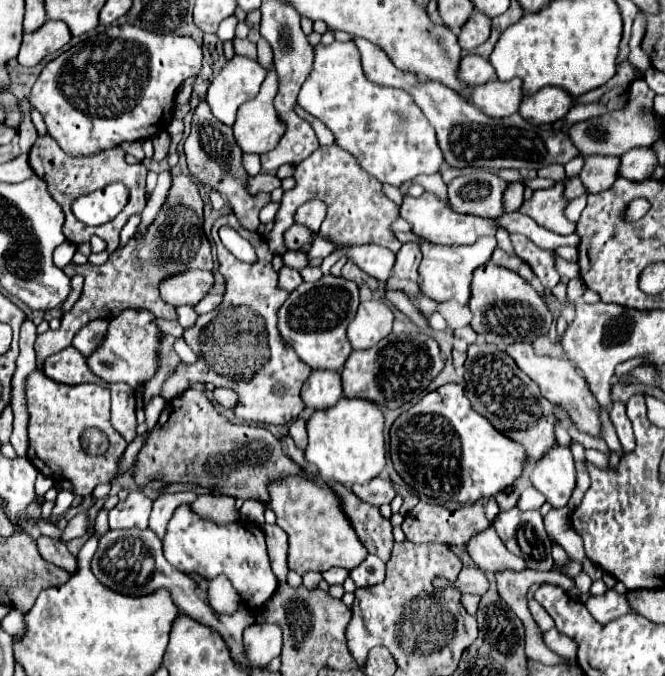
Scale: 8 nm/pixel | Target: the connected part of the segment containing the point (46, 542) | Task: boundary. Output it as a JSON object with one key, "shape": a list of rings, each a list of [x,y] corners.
{"shape":[[[41,535],[41,537],[37,537],[37,549],[39,549],[39,555],[45,561],[63,567],[69,573],[75,573],[77,571],[77,559],[75,559],[75,555],[71,555],[67,551],[67,547],[65,547],[63,541]]]}

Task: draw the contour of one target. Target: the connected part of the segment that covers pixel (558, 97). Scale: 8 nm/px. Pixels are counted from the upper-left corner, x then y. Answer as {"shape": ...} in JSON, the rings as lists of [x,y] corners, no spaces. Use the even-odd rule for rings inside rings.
{"shape":[[[559,87],[541,89],[535,95],[523,97],[519,105],[519,115],[531,125],[545,125],[563,119],[573,105],[573,97]]]}

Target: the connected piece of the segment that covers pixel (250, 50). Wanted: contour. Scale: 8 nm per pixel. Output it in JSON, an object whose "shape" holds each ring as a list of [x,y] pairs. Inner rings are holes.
{"shape":[[[235,37],[233,39],[233,45],[235,49],[235,53],[238,55],[247,56],[255,61],[257,61],[257,49],[256,44],[250,42],[246,39],[239,39]]]}

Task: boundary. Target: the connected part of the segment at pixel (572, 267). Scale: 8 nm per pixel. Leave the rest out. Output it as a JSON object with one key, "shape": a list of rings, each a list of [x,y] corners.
{"shape":[[[557,257],[557,269],[559,269],[559,275],[561,275],[561,277],[569,277],[569,279],[573,279],[573,277],[579,275],[577,265],[575,265],[575,263],[569,263],[569,261],[561,259],[561,257]]]}

